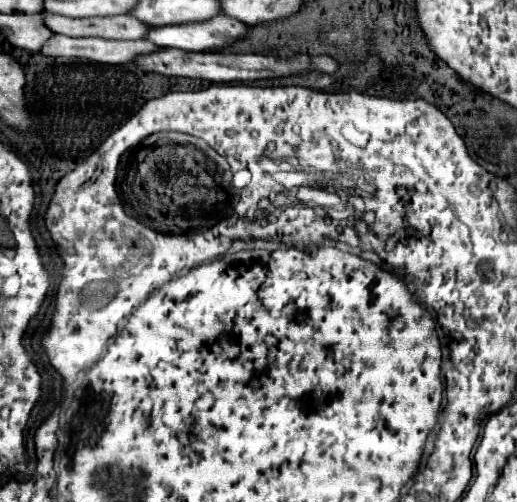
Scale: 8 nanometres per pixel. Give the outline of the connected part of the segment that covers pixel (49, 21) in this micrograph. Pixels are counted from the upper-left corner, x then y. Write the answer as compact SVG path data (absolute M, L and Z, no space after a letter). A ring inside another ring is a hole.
M40 13L44 25L62 35L70 37L102 37L102 39L142 39L148 25L140 23L132 15L110 15L110 17L86 17L72 19L54 13Z

